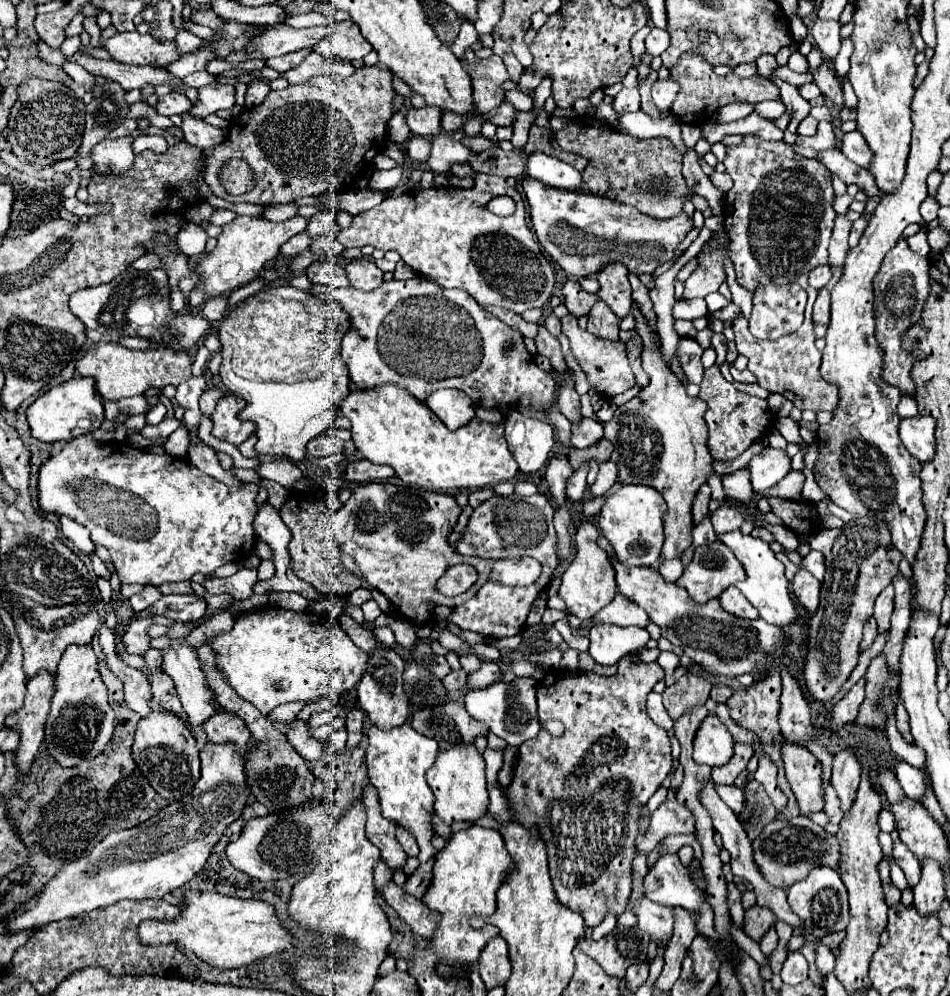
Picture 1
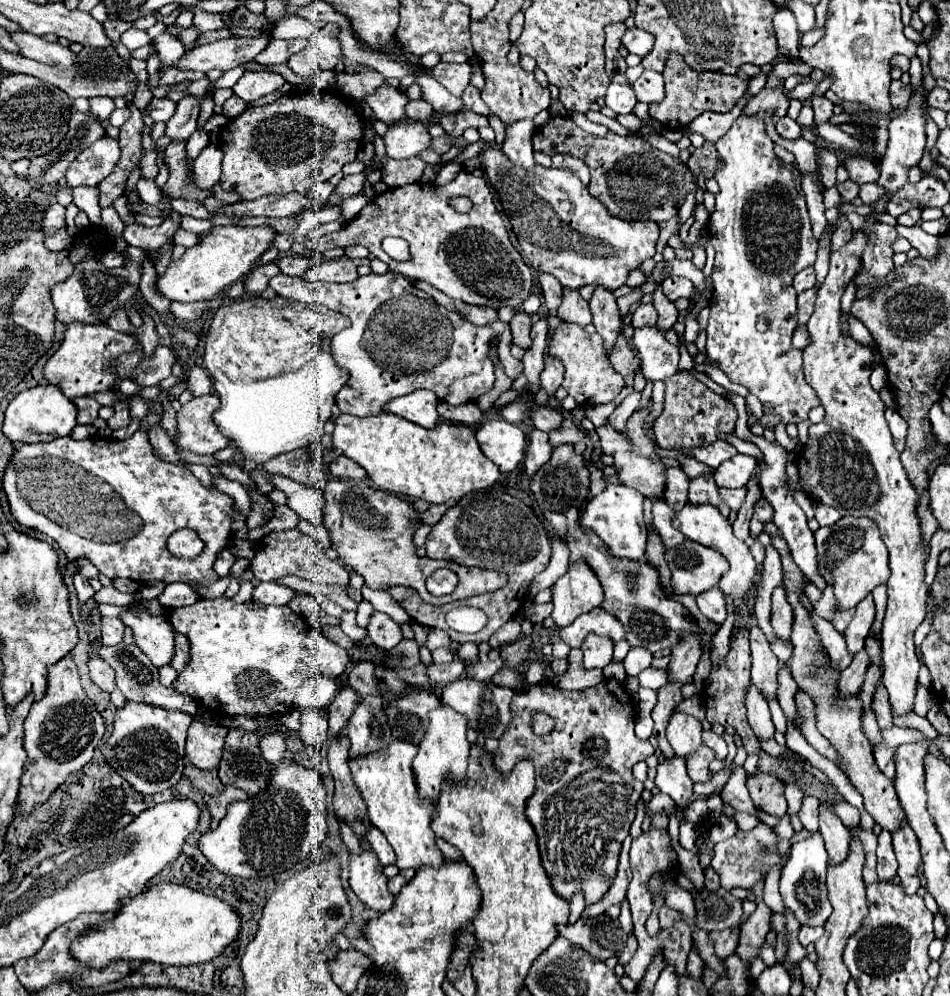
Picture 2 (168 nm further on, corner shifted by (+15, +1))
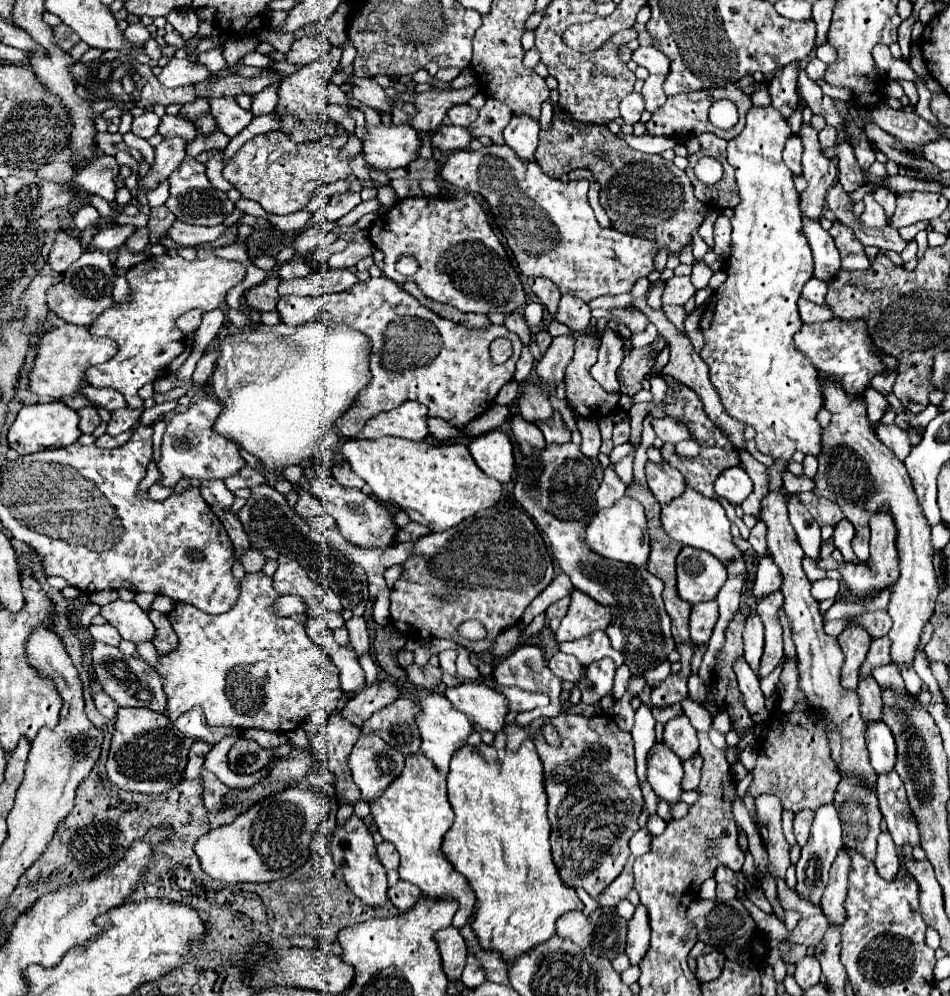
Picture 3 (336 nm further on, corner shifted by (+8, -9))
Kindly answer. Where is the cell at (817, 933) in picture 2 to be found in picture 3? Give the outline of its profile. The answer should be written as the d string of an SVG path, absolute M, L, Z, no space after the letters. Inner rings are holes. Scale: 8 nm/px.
M819 913L815 917L803 917L799 921L799 925L791 933L787 933L787 937L781 939L781 941L787 941L789 939L789 941L801 943L805 947L815 947L823 939L827 927L829 925L827 925L827 919L825 919L823 913Z

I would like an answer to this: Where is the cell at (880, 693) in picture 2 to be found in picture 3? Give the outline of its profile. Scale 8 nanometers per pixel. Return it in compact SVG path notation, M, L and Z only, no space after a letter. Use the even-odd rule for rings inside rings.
M859 675L857 695L861 701L861 715L865 721L879 721L881 719L881 687L875 683L871 675Z

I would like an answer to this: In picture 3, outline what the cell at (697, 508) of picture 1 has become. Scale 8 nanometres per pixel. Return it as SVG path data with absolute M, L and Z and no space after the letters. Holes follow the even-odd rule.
M647 461L645 477L647 477L647 485L649 485L651 493L655 495L655 499L661 505L671 503L671 499L679 497L685 489L683 475L675 467L671 467L667 461L661 461L661 463Z

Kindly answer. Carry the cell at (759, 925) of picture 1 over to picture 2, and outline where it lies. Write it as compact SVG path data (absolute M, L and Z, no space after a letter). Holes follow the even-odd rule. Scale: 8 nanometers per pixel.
M736 925L736 929L724 929L724 931L710 933L710 939L716 945L716 955L718 957L728 957L728 955L736 953L738 937L740 937L740 925Z

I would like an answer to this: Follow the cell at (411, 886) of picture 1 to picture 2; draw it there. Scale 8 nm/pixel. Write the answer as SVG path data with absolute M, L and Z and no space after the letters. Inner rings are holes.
M406 869L406 871L400 871L396 877L388 879L388 891L390 891L392 895L400 893L400 889L414 877L414 873L416 873L416 869Z

